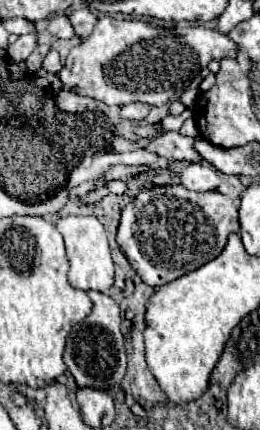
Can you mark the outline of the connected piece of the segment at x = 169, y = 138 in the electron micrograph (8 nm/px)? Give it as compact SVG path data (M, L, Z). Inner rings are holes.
M164 133L156 137L154 143L148 145L148 149L172 161L202 161L202 155L194 149L194 137L184 137L180 133Z

